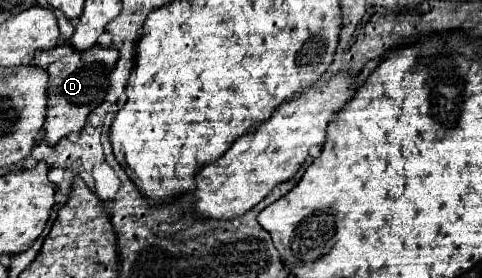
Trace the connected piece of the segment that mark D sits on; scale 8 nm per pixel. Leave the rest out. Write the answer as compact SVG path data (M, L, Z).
M59 44L53 50L39 50L35 54L35 64L45 68L49 74L49 102L47 102L47 120L45 120L45 140L49 146L55 146L61 138L71 132L79 132L91 110L103 102L109 88L109 74L119 60L119 50L103 48L99 44L91 46L85 52L73 50L71 44Z

